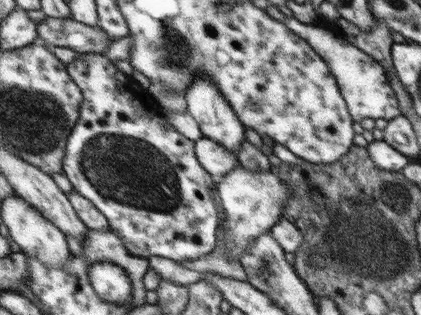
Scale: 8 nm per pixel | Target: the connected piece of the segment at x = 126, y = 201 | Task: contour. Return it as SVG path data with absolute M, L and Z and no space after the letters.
M99 53L83 54L81 57L67 64L68 73L73 77L73 81L80 86L80 90L84 94L84 103L80 107L80 119L77 120L76 127L72 129L71 135L68 137L68 145L66 148L66 156L64 157L63 172L67 179L71 182L72 189L86 197L93 205L107 218L110 229L119 234L124 241L125 248L129 254L136 257L149 258L150 256L164 257L178 263L185 261L197 260L201 257L211 255L213 249L218 243L216 234L219 228L219 209L217 203L213 199L212 189L218 188L217 180L205 171L204 166L200 164L200 160L196 157L196 142L185 137L179 130L175 129L171 122L167 123L159 103L155 103L149 95L145 95L145 89L135 87L133 89L133 81L129 81L129 87L125 87L125 91L121 91L121 81L115 75L125 75L125 72L119 73L117 67L113 63L107 63L107 59Z

